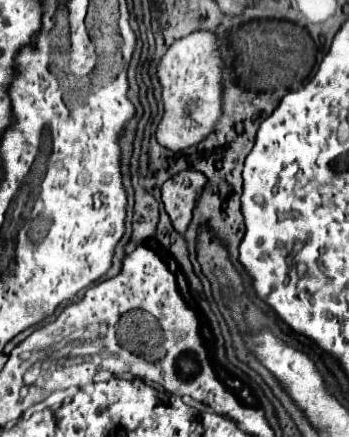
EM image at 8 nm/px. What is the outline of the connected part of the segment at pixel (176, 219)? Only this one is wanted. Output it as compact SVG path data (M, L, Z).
M192 169L180 171L162 185L162 203L178 233L182 235L186 233L200 191L204 191L206 185L208 185L206 175Z

